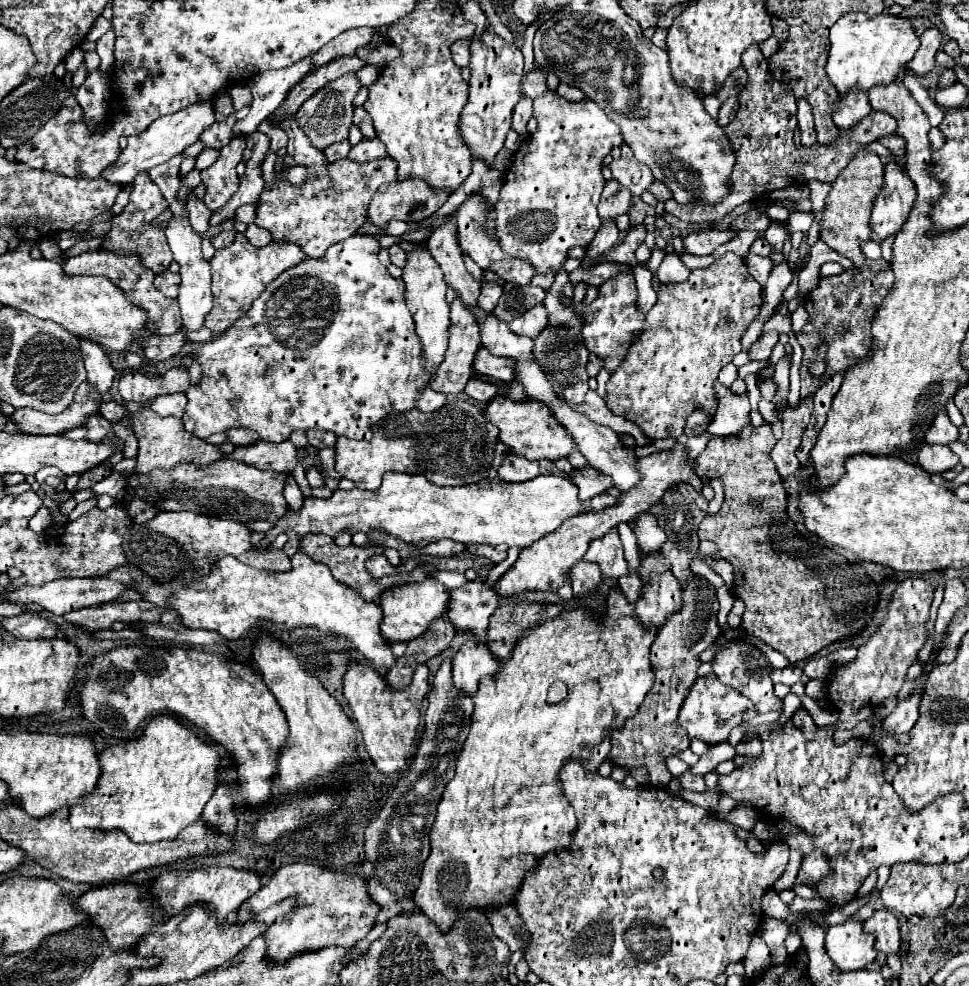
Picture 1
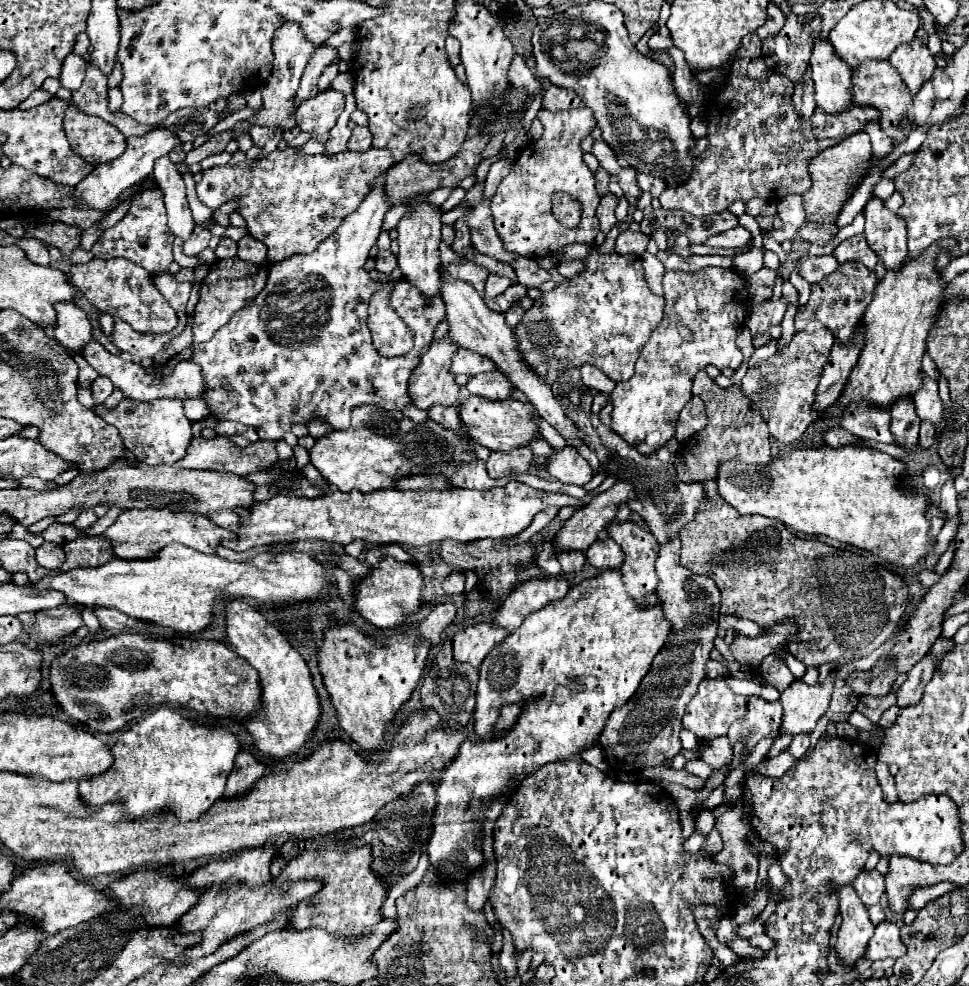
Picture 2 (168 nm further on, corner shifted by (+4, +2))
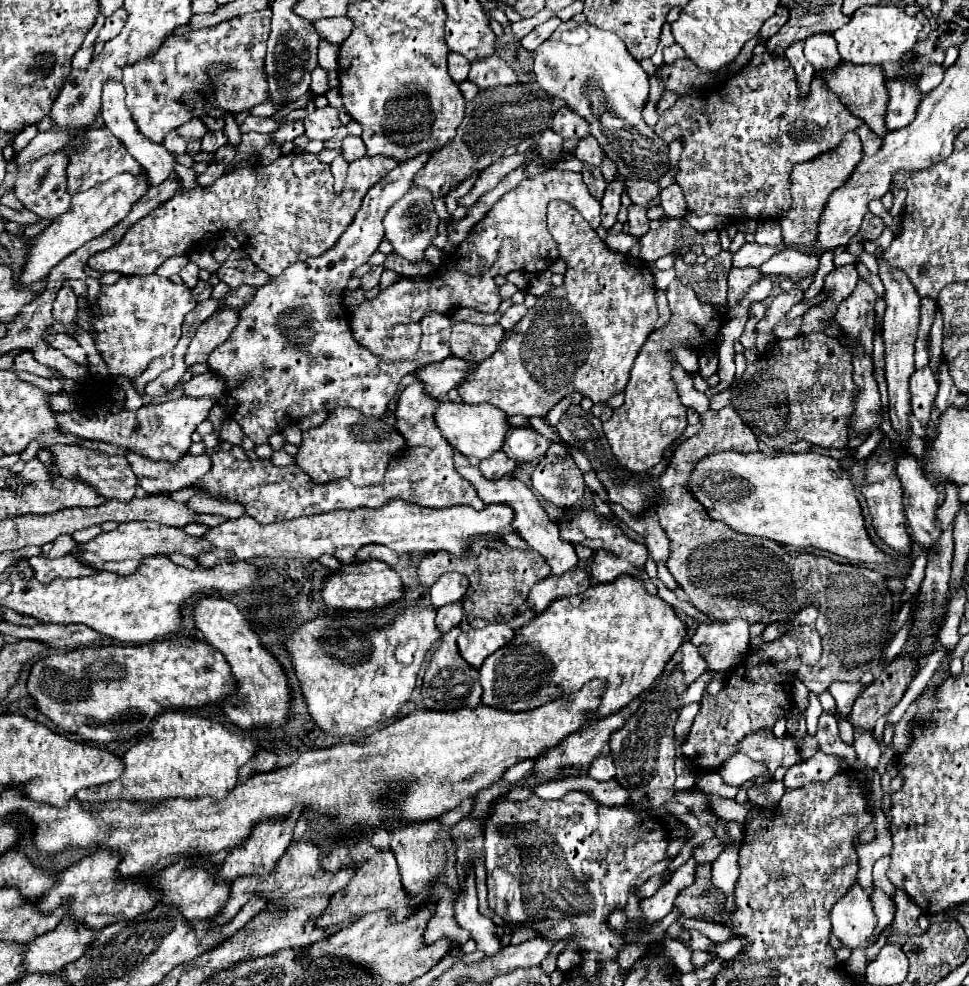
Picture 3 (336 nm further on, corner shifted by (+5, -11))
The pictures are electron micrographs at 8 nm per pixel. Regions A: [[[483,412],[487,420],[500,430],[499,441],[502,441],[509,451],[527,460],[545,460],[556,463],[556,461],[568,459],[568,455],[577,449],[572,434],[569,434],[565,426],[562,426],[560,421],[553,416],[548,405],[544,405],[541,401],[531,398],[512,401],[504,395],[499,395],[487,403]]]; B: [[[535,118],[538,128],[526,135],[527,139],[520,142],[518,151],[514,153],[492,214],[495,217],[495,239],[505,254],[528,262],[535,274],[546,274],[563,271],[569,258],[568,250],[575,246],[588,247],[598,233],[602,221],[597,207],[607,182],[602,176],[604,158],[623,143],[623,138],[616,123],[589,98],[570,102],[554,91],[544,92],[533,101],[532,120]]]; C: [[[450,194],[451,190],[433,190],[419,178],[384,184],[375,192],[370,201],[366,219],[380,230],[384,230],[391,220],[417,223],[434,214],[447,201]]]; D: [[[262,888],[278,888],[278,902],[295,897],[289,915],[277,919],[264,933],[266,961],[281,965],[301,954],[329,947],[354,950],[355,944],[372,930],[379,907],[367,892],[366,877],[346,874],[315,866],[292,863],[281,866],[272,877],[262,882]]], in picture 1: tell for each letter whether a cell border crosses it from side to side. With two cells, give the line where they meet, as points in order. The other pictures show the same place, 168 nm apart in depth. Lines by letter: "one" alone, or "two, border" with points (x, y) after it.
A: one
B: one
C: one
D: one

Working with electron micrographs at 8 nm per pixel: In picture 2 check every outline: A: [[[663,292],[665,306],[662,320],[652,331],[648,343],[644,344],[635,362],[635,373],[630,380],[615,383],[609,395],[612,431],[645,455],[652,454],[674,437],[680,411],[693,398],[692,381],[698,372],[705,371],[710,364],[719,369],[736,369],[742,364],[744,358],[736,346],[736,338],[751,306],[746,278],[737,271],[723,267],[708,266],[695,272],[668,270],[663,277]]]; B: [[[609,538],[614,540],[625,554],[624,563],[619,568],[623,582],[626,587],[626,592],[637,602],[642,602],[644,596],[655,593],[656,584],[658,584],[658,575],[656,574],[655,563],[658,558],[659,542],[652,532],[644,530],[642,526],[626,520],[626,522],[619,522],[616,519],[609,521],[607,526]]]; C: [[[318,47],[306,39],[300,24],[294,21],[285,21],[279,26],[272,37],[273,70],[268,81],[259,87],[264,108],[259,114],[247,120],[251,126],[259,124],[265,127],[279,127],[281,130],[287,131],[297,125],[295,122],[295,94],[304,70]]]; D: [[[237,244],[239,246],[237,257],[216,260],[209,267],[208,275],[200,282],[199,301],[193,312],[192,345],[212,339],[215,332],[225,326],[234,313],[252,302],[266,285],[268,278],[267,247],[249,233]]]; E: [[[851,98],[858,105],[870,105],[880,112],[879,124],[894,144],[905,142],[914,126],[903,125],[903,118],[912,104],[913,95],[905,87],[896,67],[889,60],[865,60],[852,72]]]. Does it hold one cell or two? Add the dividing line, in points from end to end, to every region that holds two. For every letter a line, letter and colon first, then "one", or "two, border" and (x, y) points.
A: one
B: one
C: one
D: two, border (237, 257), (252, 263), (266, 264)
E: one

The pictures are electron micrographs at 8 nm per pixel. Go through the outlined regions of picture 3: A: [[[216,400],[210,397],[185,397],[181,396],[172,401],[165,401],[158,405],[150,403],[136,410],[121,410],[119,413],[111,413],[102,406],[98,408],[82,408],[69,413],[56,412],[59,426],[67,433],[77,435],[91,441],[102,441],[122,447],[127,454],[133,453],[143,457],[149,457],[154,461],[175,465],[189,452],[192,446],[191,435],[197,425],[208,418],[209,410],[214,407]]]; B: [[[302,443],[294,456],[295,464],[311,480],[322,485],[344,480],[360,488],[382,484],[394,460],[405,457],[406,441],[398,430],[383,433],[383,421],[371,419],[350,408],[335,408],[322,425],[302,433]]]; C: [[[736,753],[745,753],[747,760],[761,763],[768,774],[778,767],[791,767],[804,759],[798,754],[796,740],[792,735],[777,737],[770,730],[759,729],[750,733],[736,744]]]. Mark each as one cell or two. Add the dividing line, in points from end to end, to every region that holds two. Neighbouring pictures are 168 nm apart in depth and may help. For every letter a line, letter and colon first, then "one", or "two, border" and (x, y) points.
A: one
B: one
C: one

